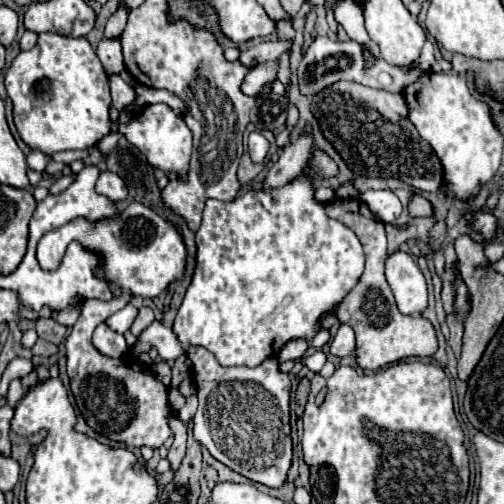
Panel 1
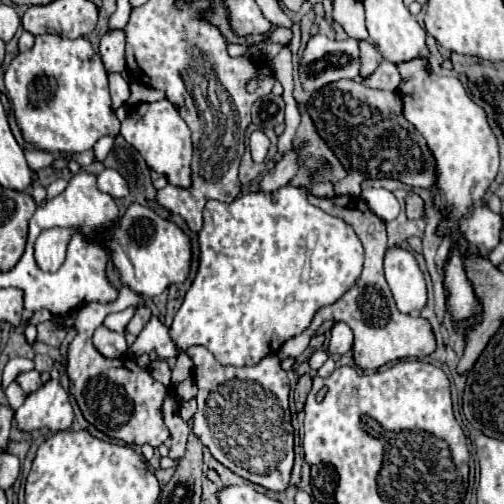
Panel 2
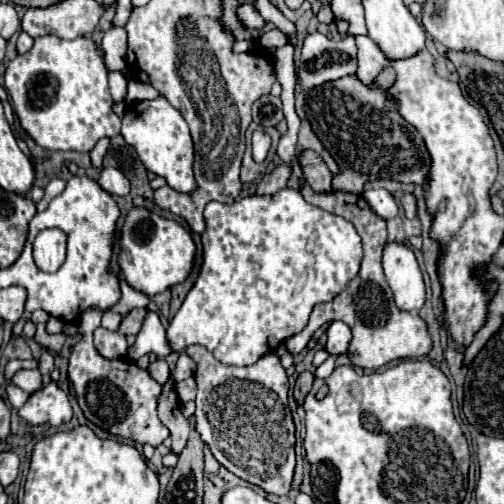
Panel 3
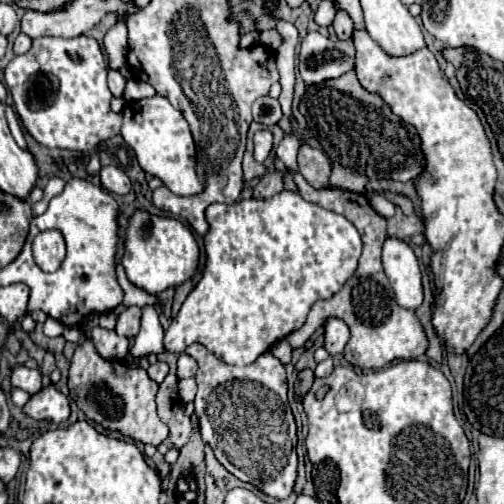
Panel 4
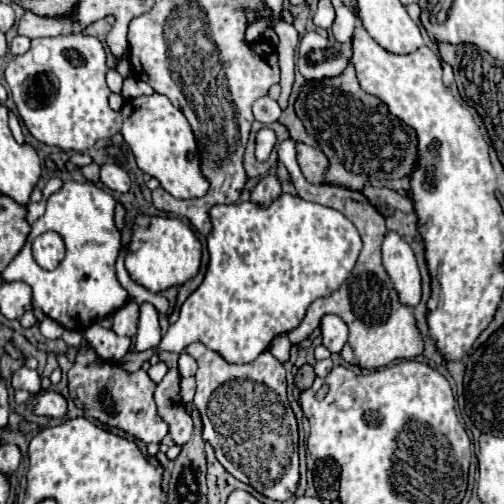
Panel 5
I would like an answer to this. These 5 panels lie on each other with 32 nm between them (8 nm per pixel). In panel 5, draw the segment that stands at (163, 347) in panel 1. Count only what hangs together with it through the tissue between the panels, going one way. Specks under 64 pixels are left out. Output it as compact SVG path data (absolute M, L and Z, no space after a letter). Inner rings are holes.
M140 304L138 316L138 332L136 332L136 350L148 350L158 346L160 342L160 326L158 326L158 312L152 304Z

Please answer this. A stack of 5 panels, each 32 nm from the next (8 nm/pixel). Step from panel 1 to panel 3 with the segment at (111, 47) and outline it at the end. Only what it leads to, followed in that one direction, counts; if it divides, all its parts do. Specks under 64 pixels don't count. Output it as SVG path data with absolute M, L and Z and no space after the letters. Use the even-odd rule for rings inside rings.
M114 26L108 30L106 38L102 40L102 54L108 70L124 70L126 68L127 32L125 27ZM122 32L122 40L120 40Z

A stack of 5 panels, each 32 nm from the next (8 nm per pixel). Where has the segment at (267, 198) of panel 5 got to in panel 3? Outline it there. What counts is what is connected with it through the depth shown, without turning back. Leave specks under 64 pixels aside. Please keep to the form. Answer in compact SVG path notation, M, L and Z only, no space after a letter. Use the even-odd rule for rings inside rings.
M282 164L282 166L274 168L270 174L264 174L258 188L256 188L256 194L258 196L276 194L278 190L282 190L286 186L286 180L290 178L290 172L292 172L292 168L288 164Z

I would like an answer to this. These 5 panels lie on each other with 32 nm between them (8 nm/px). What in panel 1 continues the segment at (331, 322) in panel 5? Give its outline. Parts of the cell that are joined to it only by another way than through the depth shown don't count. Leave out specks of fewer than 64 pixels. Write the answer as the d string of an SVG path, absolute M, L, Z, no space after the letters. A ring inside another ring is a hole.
M340 324L338 330L332 334L330 340L330 354L332 356L348 356L354 352L354 330L348 324Z

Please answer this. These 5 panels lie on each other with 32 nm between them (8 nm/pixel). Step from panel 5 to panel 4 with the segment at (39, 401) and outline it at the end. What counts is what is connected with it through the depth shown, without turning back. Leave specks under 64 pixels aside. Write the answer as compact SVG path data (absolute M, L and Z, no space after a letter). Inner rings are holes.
M48 386L28 400L24 412L36 420L62 422L68 418L68 398L54 386Z

